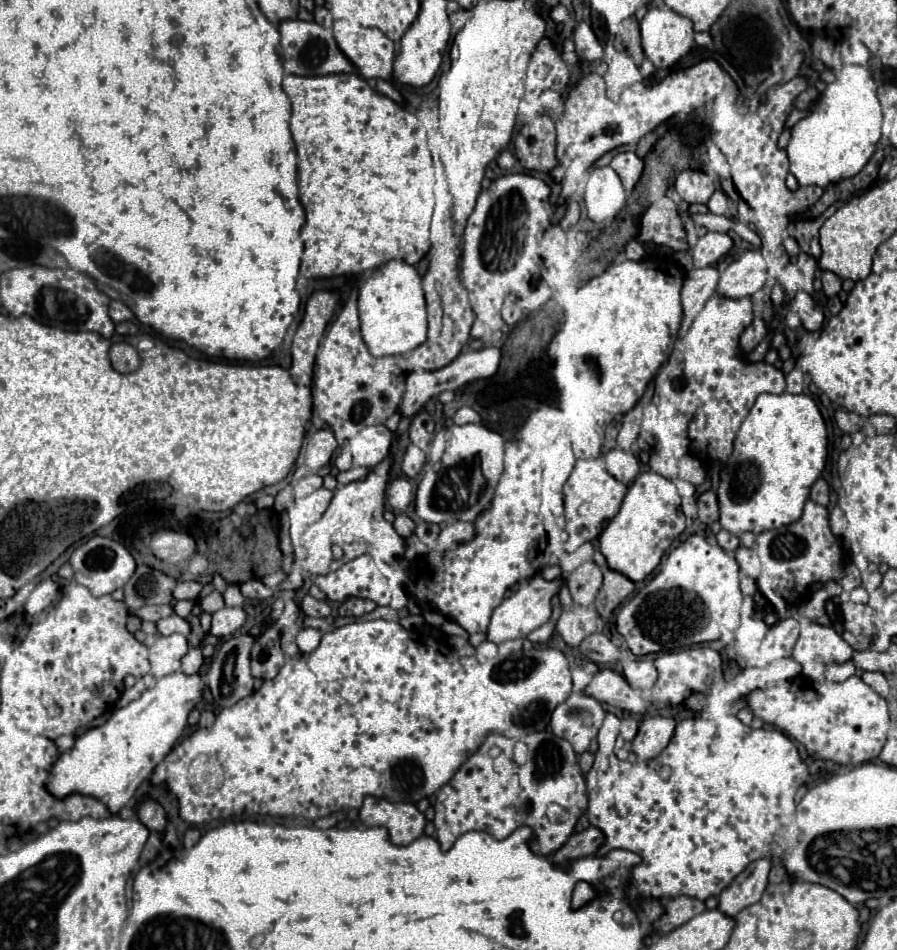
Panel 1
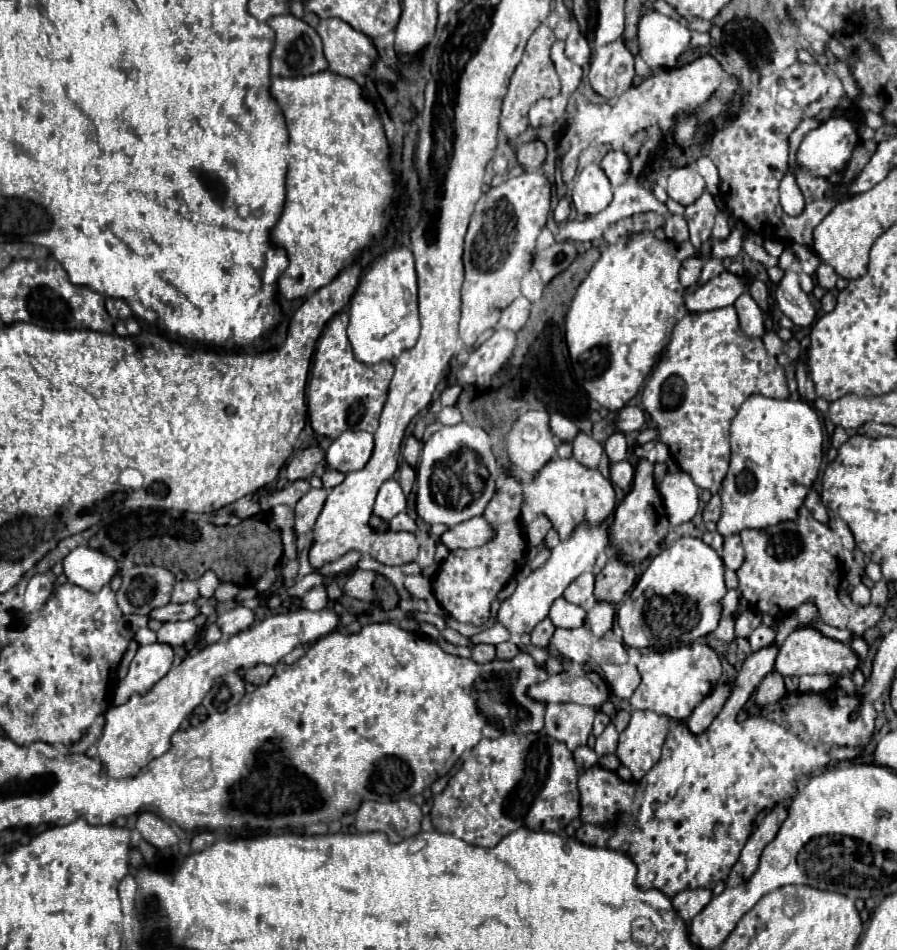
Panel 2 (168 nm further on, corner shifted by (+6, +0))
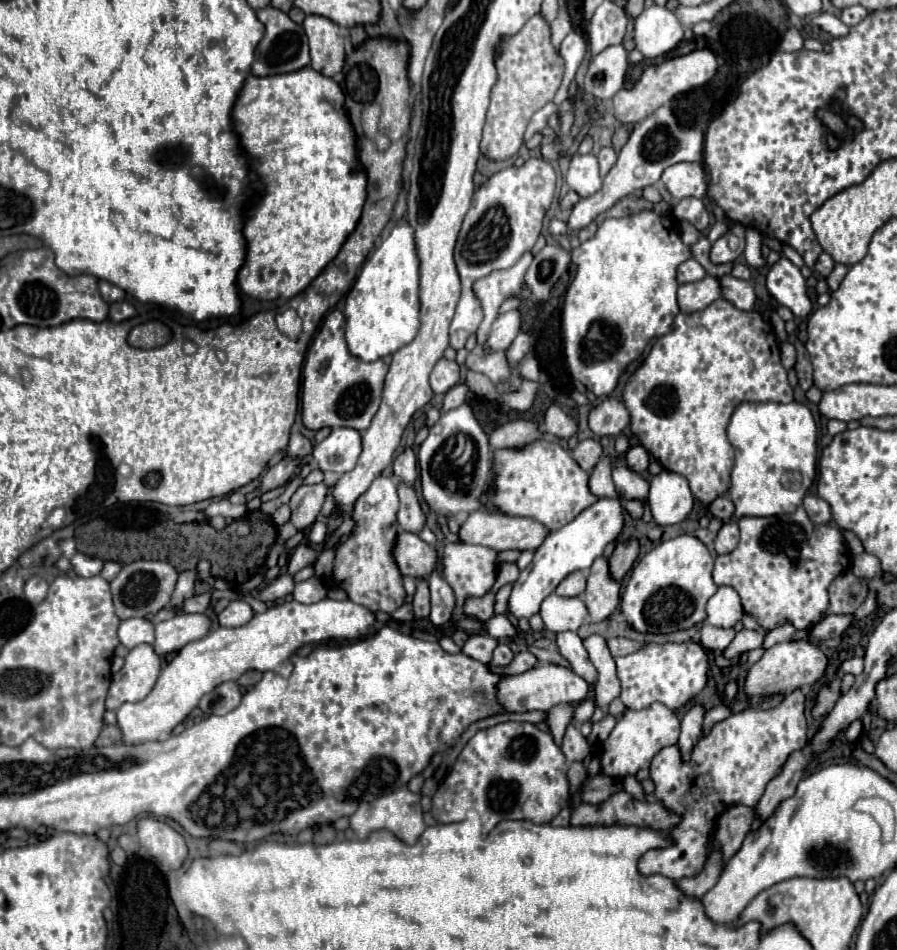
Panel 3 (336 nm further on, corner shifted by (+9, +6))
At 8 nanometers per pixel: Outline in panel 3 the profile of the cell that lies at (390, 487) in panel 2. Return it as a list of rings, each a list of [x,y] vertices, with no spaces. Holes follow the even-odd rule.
[[[377,476],[369,490],[355,500],[355,508],[351,518],[355,522],[349,538],[341,542],[335,550],[333,562],[333,582],[337,588],[345,590],[349,600],[361,606],[371,608],[373,612],[381,610],[393,614],[405,602],[405,588],[403,588],[403,574],[399,572],[393,548],[399,534],[397,522],[399,498],[397,498],[397,484],[393,478]]]

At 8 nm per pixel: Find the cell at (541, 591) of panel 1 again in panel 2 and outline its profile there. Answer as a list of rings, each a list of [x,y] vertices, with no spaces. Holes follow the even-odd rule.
[[[586,524],[578,526],[566,540],[562,540],[556,548],[552,548],[552,556],[548,558],[548,562],[542,568],[532,570],[516,586],[516,590],[512,592],[512,596],[506,598],[500,604],[500,610],[496,614],[496,622],[500,622],[510,634],[518,634],[518,636],[530,634],[542,620],[548,618],[552,602],[564,594],[564,590],[568,588],[568,584],[574,582],[580,574],[592,570],[592,566],[594,566],[600,550],[606,544],[606,540],[608,540],[608,536],[600,528],[592,530]]]

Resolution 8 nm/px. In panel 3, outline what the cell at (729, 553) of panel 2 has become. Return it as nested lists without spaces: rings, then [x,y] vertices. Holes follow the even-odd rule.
[[[725,522],[715,538],[717,555],[729,554],[739,544],[739,528],[735,522]]]

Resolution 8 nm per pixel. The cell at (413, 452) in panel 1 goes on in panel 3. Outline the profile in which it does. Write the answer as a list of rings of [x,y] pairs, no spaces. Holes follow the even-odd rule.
[[[401,484],[399,500],[401,500],[401,508],[397,512],[397,520],[399,520],[401,530],[411,532],[411,534],[419,534],[425,526],[425,514],[419,506],[419,500],[417,500],[415,492]]]

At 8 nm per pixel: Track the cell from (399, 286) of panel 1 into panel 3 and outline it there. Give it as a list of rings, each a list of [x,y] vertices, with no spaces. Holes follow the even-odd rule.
[[[401,220],[369,254],[345,300],[345,338],[353,356],[375,362],[409,344],[419,332],[419,258],[411,224]]]

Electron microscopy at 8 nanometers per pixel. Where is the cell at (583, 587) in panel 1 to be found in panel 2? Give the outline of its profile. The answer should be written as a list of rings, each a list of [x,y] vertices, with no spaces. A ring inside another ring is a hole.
[[[586,572],[580,574],[568,588],[564,598],[572,604],[584,604],[586,600],[590,600],[594,596],[594,574]]]

